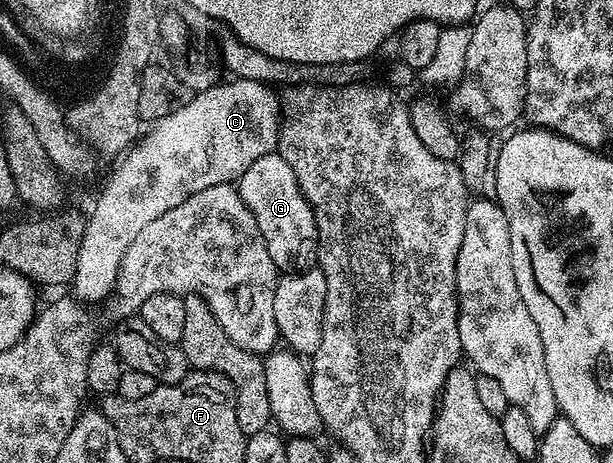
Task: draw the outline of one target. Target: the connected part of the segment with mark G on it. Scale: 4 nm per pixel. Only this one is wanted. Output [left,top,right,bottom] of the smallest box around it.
[236,151,318,273]

